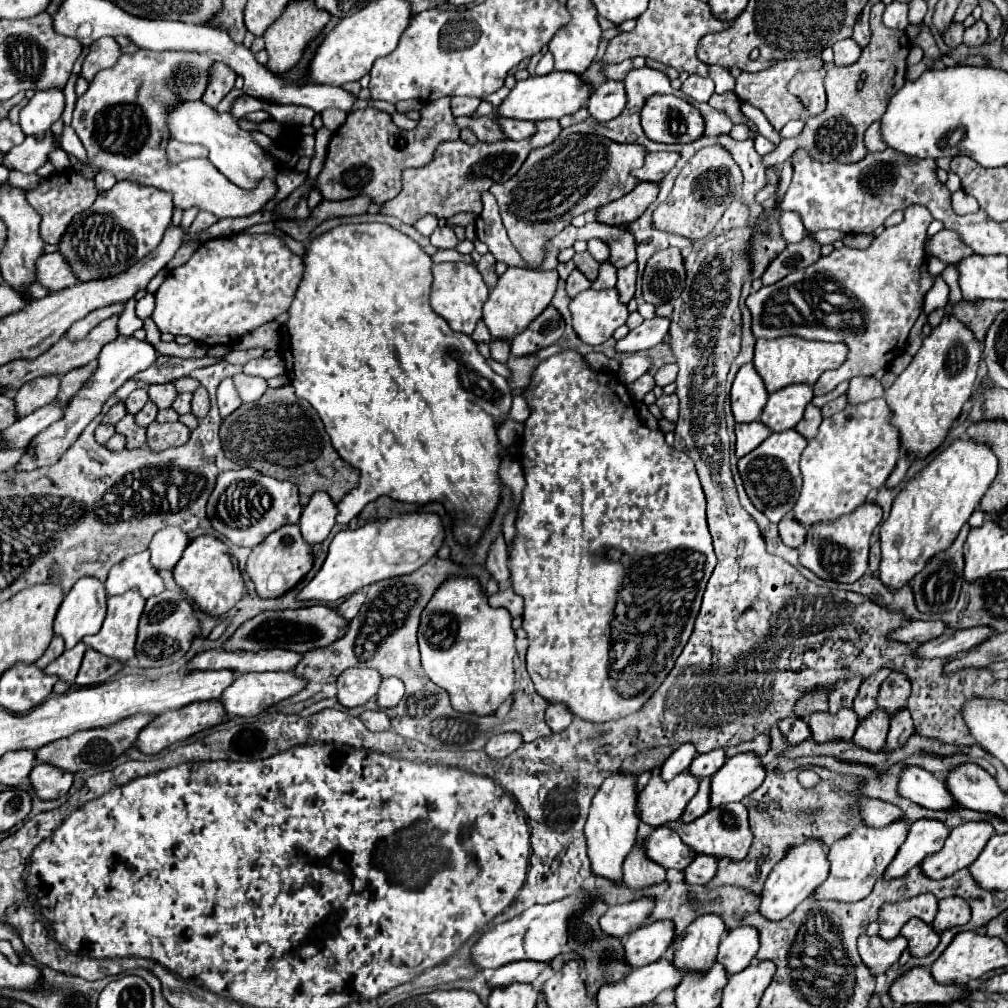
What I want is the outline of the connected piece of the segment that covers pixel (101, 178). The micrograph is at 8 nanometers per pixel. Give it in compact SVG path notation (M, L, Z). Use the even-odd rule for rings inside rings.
M101 170L101 172L95 176L95 182L97 182L97 188L99 188L101 192L105 192L105 190L109 190L117 180L115 180L115 176L113 176L111 172Z

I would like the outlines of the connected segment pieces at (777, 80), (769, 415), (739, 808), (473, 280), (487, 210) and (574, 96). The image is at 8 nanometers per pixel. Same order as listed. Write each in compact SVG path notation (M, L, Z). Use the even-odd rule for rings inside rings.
M813 56L811 60L783 60L783 62L777 62L775 66L771 66L769 70L761 70L761 72L741 72L739 78L737 78L737 86L735 86L735 92L739 96L739 100L743 102L749 102L753 104L755 108L759 108L767 120L773 125L775 130L781 130L789 120L793 118L801 118L803 114L803 105L799 102L797 96L794 96L787 91L787 84L789 80L797 74L797 72L807 72L807 70L819 70L823 68L823 60L819 56Z
M791 384L773 394L769 394L767 406L763 408L761 422L773 432L791 430L803 418L805 406L813 398L813 388L809 384Z
M733 802L727 806L719 806L709 810L707 814L703 814L701 818L693 820L691 824L683 824L683 822L669 822L669 826L683 838L683 842L695 852L695 854L705 854L705 856L713 856L717 860L731 860L731 862L739 862L747 856L749 846L753 842L753 834L749 830L749 822L747 822L747 808L741 802Z
M441 262L433 264L433 286L431 286L431 306L433 310L447 320L447 324L461 334L471 336L477 322L483 316L483 304L489 296L489 288L485 286L479 270L473 264L465 262Z
M483 192L481 202L483 202L483 212L477 216L477 222L475 222L477 238L483 244L487 244L489 252L495 256L497 262L505 262L507 266L521 266L521 268L527 266L505 232L493 194Z
M551 72L545 76L529 76L523 82L517 82L509 92L509 98L503 100L495 108L495 118L515 118L515 120L547 120L547 118L563 118L565 114L577 112L591 96L591 86L585 84L573 72Z

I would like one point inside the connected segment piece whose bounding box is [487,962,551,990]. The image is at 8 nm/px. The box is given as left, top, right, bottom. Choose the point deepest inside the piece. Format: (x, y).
(516, 971)

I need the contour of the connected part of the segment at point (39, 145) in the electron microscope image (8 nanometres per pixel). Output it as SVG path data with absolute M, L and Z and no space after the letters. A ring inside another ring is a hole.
M51 132L41 142L27 136L23 144L13 146L13 150L5 154L3 166L9 170L19 170L19 172L35 172L39 166L47 162L47 154L55 148L57 146L55 146Z

